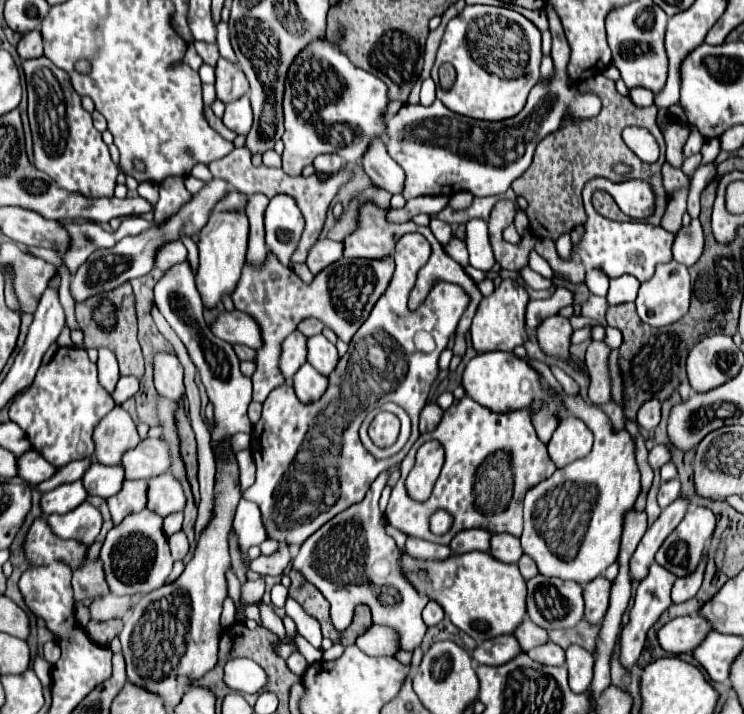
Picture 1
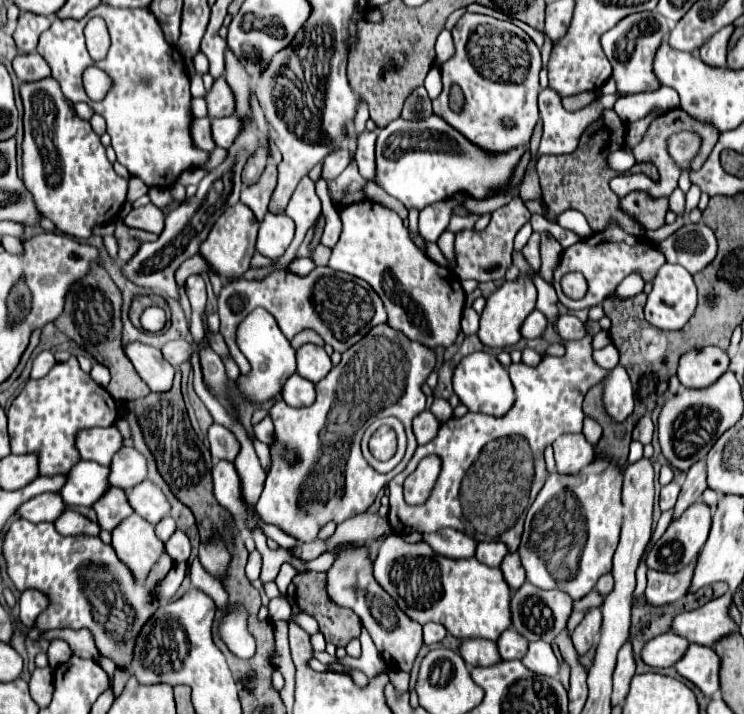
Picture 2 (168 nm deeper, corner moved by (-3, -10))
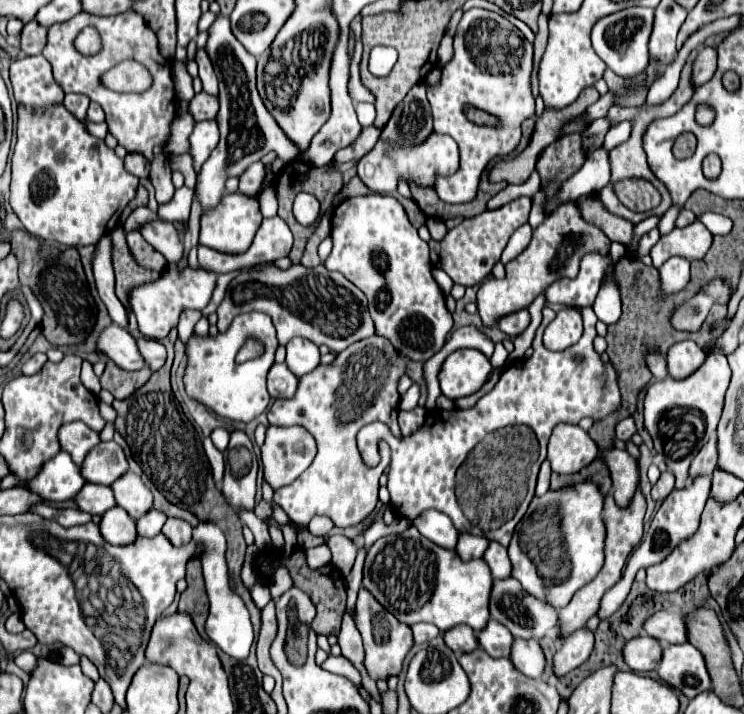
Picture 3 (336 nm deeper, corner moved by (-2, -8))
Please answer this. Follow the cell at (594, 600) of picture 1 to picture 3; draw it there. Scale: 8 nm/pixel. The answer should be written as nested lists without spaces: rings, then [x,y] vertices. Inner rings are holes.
[[[578,629],[576,633],[572,633],[552,657],[554,677],[562,677],[572,669],[576,669],[578,665],[582,665],[592,653],[592,647],[594,647],[594,633],[586,629]]]

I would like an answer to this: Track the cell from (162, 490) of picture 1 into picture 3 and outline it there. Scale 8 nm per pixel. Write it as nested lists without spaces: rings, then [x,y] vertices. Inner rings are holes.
[[[132,471],[124,473],[124,477],[118,477],[110,487],[116,497],[116,505],[122,507],[132,519],[138,519],[146,511],[150,511],[152,493],[146,489],[140,477],[134,475]]]

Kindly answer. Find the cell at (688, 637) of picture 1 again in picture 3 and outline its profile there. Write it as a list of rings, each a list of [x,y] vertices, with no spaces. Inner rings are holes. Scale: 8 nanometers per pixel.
[[[648,635],[630,639],[622,649],[626,665],[638,673],[646,673],[646,671],[656,669],[660,663],[660,653],[662,653],[660,643]]]

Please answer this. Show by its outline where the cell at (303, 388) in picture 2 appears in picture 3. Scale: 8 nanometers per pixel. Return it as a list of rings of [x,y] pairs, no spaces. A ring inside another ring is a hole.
[[[274,363],[272,369],[268,371],[268,393],[274,399],[292,397],[296,391],[296,383],[298,383],[298,377],[292,375],[284,363],[282,365]]]

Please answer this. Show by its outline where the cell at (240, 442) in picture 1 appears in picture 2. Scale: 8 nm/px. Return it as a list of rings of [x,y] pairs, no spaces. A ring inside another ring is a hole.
[[[213,423],[209,427],[209,449],[211,449],[211,455],[213,455],[213,461],[217,459],[225,459],[225,461],[231,461],[237,457],[237,439],[235,435],[229,431],[229,429],[223,429],[219,423]]]

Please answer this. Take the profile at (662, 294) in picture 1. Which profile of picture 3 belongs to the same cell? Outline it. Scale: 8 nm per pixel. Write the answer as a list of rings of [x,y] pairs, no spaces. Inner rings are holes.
[[[670,257],[658,271],[664,293],[678,293],[690,279],[690,261],[684,257]]]

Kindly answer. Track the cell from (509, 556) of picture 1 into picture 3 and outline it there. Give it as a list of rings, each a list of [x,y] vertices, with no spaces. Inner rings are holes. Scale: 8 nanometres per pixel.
[[[460,533],[454,551],[458,553],[460,559],[470,561],[470,559],[482,557],[486,547],[488,547],[488,539],[486,537],[472,537],[470,533]]]

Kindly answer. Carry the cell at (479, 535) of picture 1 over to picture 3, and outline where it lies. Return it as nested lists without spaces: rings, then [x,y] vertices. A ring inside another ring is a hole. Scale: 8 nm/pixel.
[[[426,509],[424,513],[420,513],[420,517],[416,517],[416,521],[412,521],[412,525],[432,543],[446,547],[446,549],[454,549],[456,547],[456,537],[458,531],[454,529],[452,521],[448,515],[436,511],[436,509]]]

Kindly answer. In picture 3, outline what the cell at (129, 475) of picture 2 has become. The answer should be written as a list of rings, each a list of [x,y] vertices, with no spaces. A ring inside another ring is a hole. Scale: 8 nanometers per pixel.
[[[114,441],[96,445],[96,449],[88,451],[88,457],[80,465],[80,473],[84,473],[84,479],[88,483],[100,483],[100,485],[110,485],[126,471],[128,463],[124,451]]]

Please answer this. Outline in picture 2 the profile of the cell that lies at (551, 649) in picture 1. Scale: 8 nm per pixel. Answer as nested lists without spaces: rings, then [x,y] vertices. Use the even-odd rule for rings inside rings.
[[[545,641],[529,643],[529,651],[523,657],[523,665],[529,667],[533,673],[547,675],[547,677],[555,677],[559,671],[559,661],[557,661],[551,645]]]

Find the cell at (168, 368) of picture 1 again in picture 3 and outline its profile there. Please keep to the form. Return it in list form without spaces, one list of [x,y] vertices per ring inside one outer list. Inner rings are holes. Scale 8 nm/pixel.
[[[108,325],[100,333],[100,337],[96,341],[96,353],[114,361],[120,369],[136,371],[136,369],[146,367],[138,349],[136,349],[134,337],[118,325]]]

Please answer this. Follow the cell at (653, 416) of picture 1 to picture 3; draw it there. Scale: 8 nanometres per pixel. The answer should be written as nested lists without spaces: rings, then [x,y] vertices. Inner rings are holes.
[[[632,417],[622,419],[622,421],[616,425],[616,439],[620,439],[620,441],[628,441],[628,439],[632,437],[632,433],[636,433],[634,419],[632,419]]]

